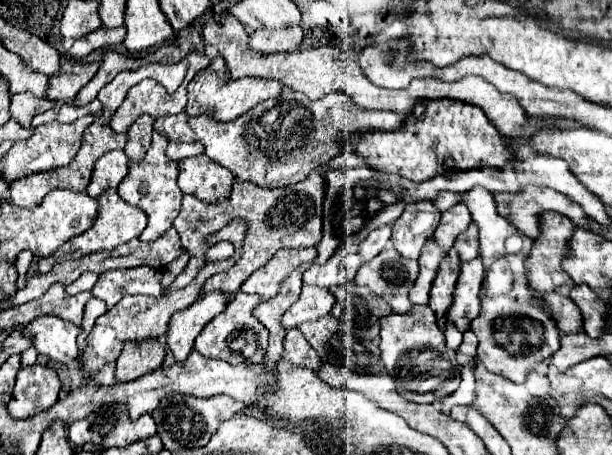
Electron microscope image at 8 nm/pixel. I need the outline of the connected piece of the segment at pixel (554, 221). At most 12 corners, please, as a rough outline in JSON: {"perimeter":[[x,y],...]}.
{"perimeter":[[543,216],[543,236],[525,260],[529,284],[541,294],[569,296],[563,270],[575,224]]}

